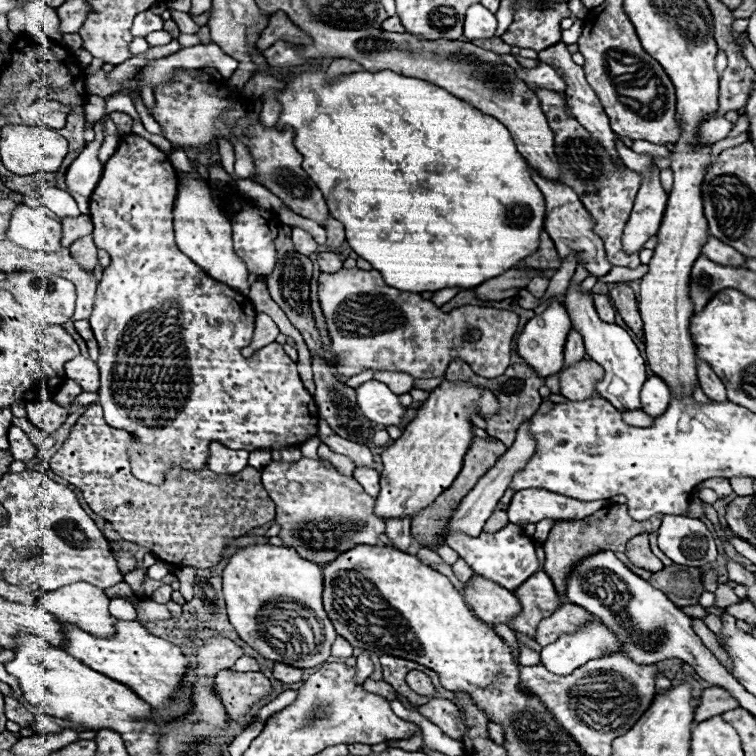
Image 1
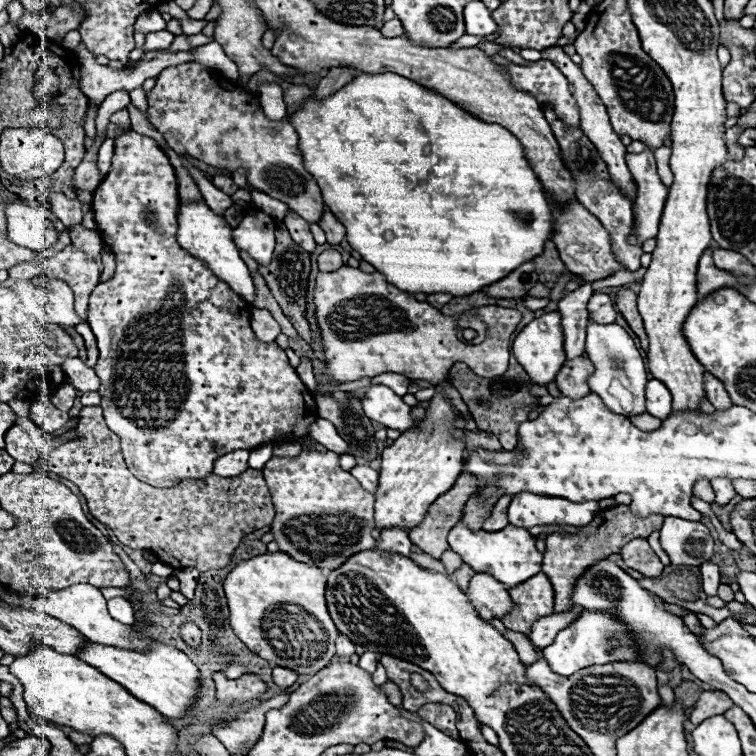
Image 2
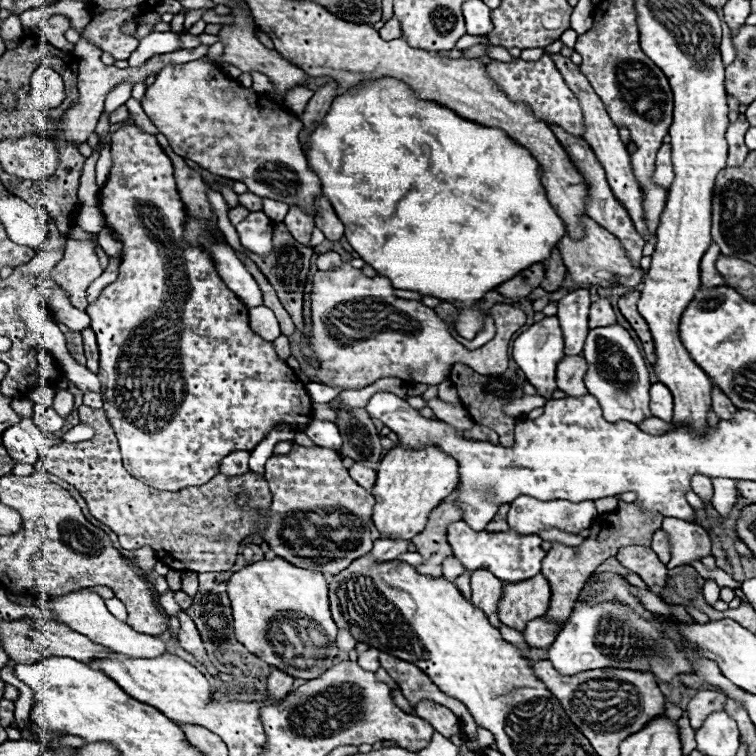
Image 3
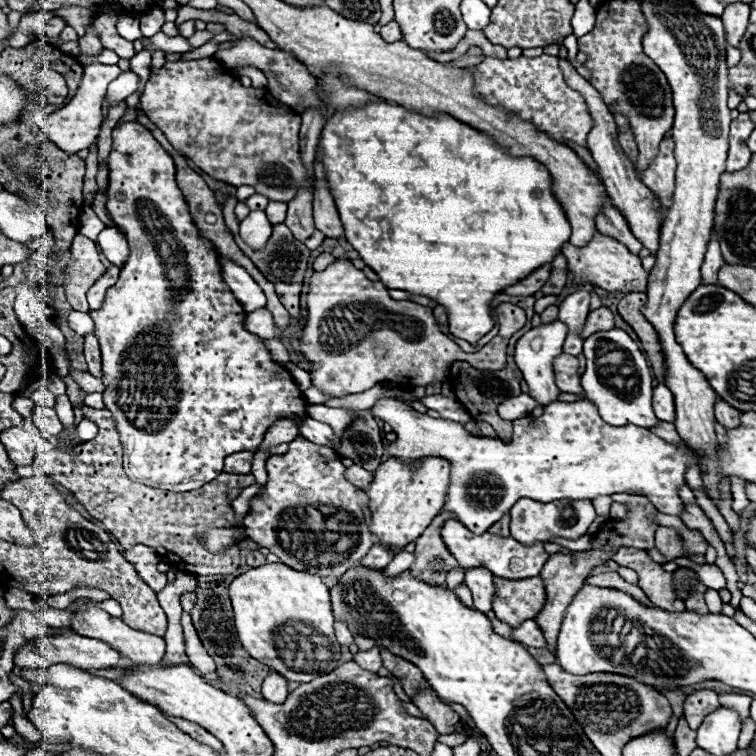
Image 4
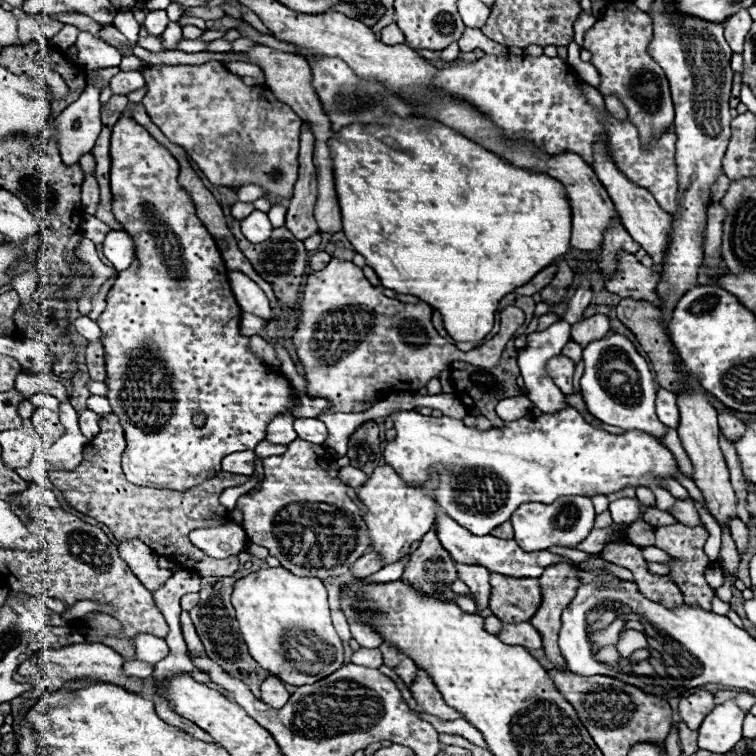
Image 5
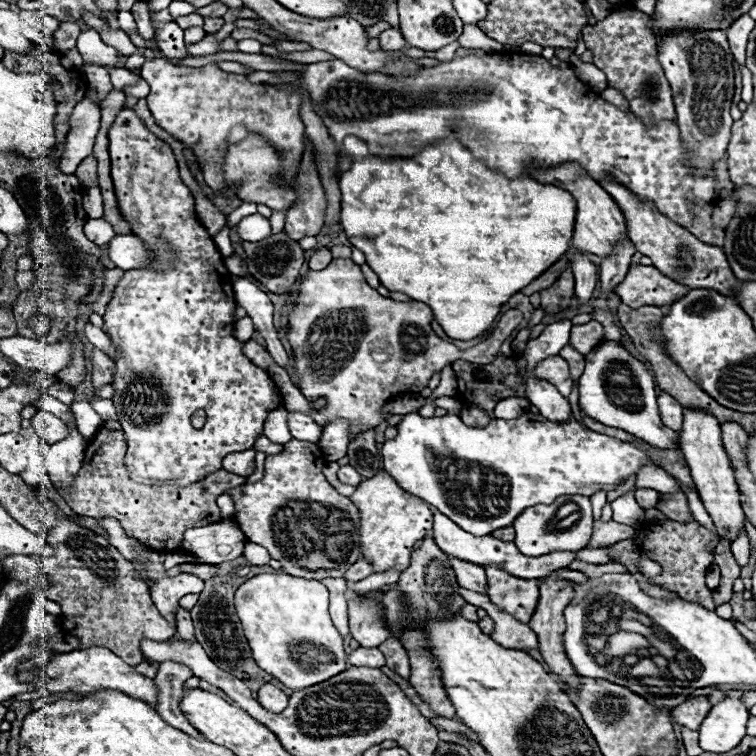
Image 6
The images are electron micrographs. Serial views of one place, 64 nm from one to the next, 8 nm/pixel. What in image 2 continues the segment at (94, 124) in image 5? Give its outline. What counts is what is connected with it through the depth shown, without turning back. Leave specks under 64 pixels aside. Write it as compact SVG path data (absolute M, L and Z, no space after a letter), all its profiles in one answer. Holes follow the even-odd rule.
M81 42L75 50L80 60L80 88L82 94L88 98L90 106L98 106L100 102L104 102L104 98L116 90L134 90L138 86L142 86L142 82L146 78L156 78L164 68L168 66L176 66L176 64L184 64L192 60L192 52L162 52L160 56L156 56L154 60L148 62L140 62L134 68L124 68L124 70L114 70L110 66L102 66L96 62L96 56L91 53Z

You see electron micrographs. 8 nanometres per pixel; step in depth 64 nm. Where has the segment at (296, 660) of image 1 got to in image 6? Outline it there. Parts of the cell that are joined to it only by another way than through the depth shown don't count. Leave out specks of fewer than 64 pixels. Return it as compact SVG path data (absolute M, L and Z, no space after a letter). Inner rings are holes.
M286 572L258 574L258 576L246 580L236 590L234 604L238 610L238 618L242 622L244 634L250 642L256 664L264 672L268 672L276 680L280 680L286 688L304 690L308 686L330 680L332 676L338 676L340 672L344 672L348 668L346 652L344 652L344 640L342 640L342 636L338 636L338 630L332 624L330 614L328 614L328 590L318 580L296 578L296 576L286 574Z

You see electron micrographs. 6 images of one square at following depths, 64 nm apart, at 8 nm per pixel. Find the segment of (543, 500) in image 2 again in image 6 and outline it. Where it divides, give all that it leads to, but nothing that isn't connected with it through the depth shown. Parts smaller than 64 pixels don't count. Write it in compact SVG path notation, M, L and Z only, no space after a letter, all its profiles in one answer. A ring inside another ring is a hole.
M560 496L554 504L546 506L546 504L538 504L532 508L526 508L514 522L514 530L516 530L516 546L520 548L522 554L526 556L544 556L544 554L552 554L552 552L578 552L582 548L588 546L590 534L592 534L592 506L590 500L586 496ZM574 502L576 510L564 518L558 516L558 510L568 504Z

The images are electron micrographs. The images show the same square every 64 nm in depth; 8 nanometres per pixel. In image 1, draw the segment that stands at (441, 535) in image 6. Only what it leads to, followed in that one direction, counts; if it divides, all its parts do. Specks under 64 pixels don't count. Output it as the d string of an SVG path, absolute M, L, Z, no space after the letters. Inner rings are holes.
M508 524L506 528L502 528L494 534L482 532L476 538L468 536L464 532L452 532L446 536L446 542L452 550L456 550L460 554L460 558L464 558L468 562L468 566L474 570L474 574L480 574L480 576L484 576L484 578L508 588L508 590L516 590L536 570L540 570L532 538L526 536L524 528L520 528L516 524Z

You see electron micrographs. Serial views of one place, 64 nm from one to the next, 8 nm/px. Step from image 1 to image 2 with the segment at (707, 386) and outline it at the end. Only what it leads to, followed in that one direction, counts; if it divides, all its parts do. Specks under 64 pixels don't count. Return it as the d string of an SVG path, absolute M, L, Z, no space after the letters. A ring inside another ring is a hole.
M704 374L704 384L706 384L706 396L714 404L716 410L728 410L732 406L728 392L724 390L724 384L716 380L712 374Z

